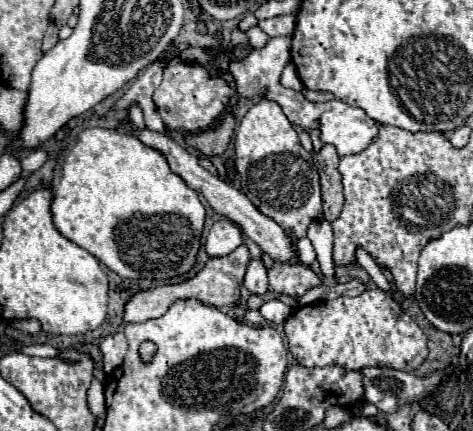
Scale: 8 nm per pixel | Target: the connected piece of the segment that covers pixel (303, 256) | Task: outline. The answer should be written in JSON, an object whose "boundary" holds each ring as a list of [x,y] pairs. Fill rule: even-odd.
{"boundary":[[[300,239],[300,241],[298,241],[298,253],[300,253],[300,261],[302,261],[306,267],[312,267],[314,257],[312,257],[312,249],[310,249],[310,241],[308,241],[308,239]]]}

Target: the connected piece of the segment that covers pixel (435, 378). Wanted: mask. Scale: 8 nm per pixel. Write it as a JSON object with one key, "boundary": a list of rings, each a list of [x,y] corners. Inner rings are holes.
{"boundary":[[[364,367],[362,369],[362,387],[364,387],[364,399],[368,403],[374,403],[384,413],[394,413],[398,405],[410,403],[414,399],[422,399],[432,389],[438,387],[438,383],[450,373],[438,371],[426,379],[416,377],[412,373],[388,369],[388,367]]]}

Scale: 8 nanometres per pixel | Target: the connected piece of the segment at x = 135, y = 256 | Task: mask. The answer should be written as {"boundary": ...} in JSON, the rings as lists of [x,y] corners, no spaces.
{"boundary":[[[84,129],[62,151],[52,177],[52,221],[54,227],[72,243],[90,251],[110,271],[120,277],[170,279],[192,269],[200,247],[204,205],[178,175],[174,175],[156,149],[146,147],[138,137],[122,129]]]}

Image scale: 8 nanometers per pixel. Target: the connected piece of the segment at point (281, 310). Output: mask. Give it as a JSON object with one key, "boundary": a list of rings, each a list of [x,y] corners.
{"boundary":[[[268,301],[260,307],[260,315],[268,321],[268,323],[274,323],[274,325],[280,325],[280,323],[286,323],[290,317],[292,317],[294,309],[284,305],[282,301]]]}

